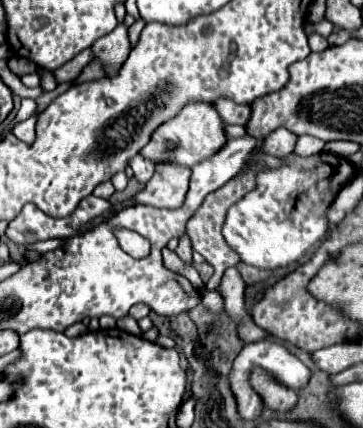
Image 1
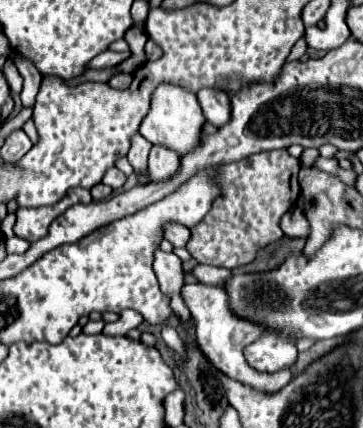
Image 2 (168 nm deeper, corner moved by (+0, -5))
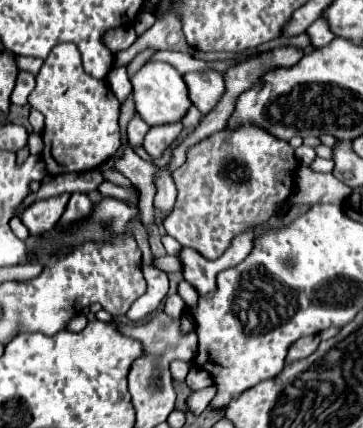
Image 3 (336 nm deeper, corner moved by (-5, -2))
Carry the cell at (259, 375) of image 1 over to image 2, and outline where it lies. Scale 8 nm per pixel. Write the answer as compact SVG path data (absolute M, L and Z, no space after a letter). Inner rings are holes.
M187 284L181 294L183 294L183 300L185 300L185 304L191 310L191 316L195 320L195 330L197 330L195 336L197 336L199 348L209 356L209 360L225 376L229 376L241 384L247 384L253 390L265 392L265 394L275 394L287 386L287 382L291 380L289 374L259 372L259 370L251 368L247 364L247 360L243 358L243 348L251 342L255 342L257 338L261 338L267 330L261 328L261 324L255 324L251 320L243 320L237 314L233 314L233 310L229 308L229 296L225 294L223 288L207 286L207 284Z

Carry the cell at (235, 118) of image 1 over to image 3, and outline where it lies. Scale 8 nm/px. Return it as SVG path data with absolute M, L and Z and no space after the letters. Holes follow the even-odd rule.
M208 69L198 73L186 73L184 83L188 87L188 99L194 107L200 109L202 115L210 113L214 105L220 101L224 93L224 79L220 71Z

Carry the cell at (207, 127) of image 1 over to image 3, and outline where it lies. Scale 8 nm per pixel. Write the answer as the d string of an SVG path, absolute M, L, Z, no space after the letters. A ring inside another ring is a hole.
M148 61L146 65L142 65L132 77L132 95L134 95L134 103L136 103L136 111L140 113L140 117L148 123L148 125L164 125L164 123L172 123L172 121L180 121L182 115L186 113L186 109L190 107L190 99L186 93L186 83L182 79L182 75L168 63L162 61Z

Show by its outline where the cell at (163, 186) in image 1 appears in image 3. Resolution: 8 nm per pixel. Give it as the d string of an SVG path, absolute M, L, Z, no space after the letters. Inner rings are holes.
M166 123L166 125L154 125L148 129L146 137L144 137L144 149L154 155L160 157L162 151L166 149L166 145L170 145L174 141L174 137L178 137L178 133L182 131L182 123Z

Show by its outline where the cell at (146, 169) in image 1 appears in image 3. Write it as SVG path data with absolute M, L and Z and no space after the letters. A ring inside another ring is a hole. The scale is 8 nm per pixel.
M134 115L130 119L130 123L128 123L128 141L130 141L132 147L142 145L142 137L146 135L146 129L148 129L148 125L140 119L140 115Z

